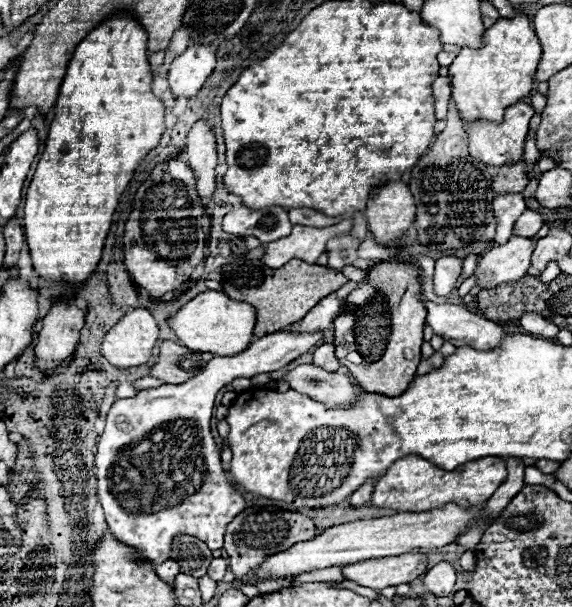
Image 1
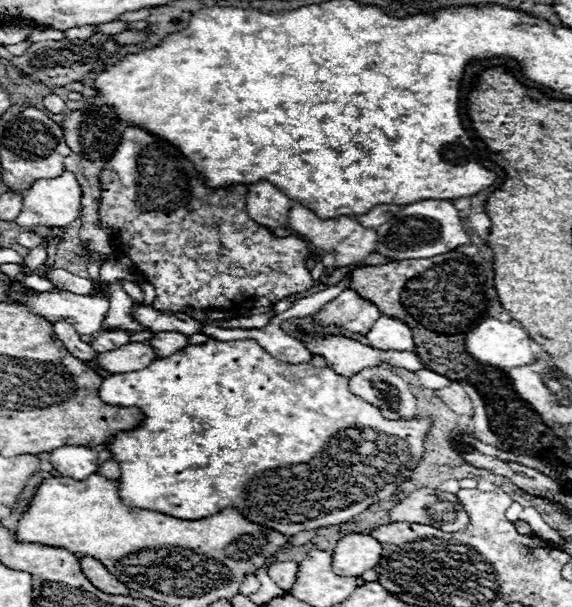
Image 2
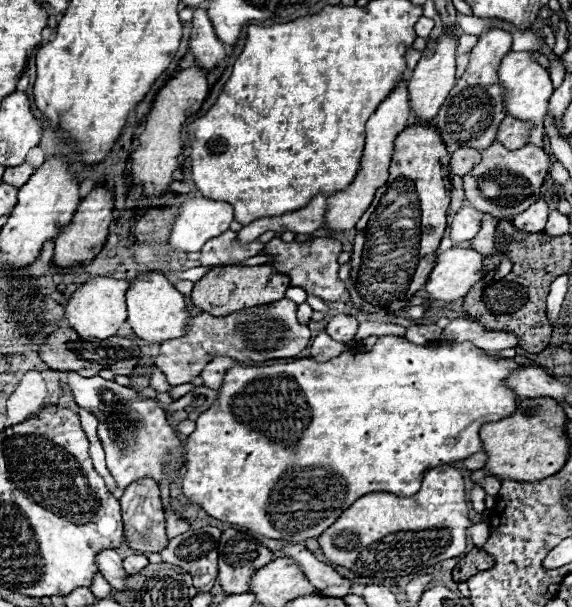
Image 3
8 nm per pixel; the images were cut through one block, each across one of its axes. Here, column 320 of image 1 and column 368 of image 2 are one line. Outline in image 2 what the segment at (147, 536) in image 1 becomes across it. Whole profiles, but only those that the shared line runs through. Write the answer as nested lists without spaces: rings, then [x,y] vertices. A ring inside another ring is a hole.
[[[380,316],[366,338],[370,346],[378,346],[382,350],[414,350],[412,330],[406,322],[392,316]]]

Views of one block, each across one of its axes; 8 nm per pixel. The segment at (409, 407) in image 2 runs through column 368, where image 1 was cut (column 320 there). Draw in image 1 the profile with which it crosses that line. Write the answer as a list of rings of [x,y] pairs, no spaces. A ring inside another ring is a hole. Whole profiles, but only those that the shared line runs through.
[[[302,364],[290,370],[282,380],[288,380],[292,390],[310,396],[316,402],[332,406],[350,406],[358,394],[348,376],[338,372],[326,372],[314,364]]]

